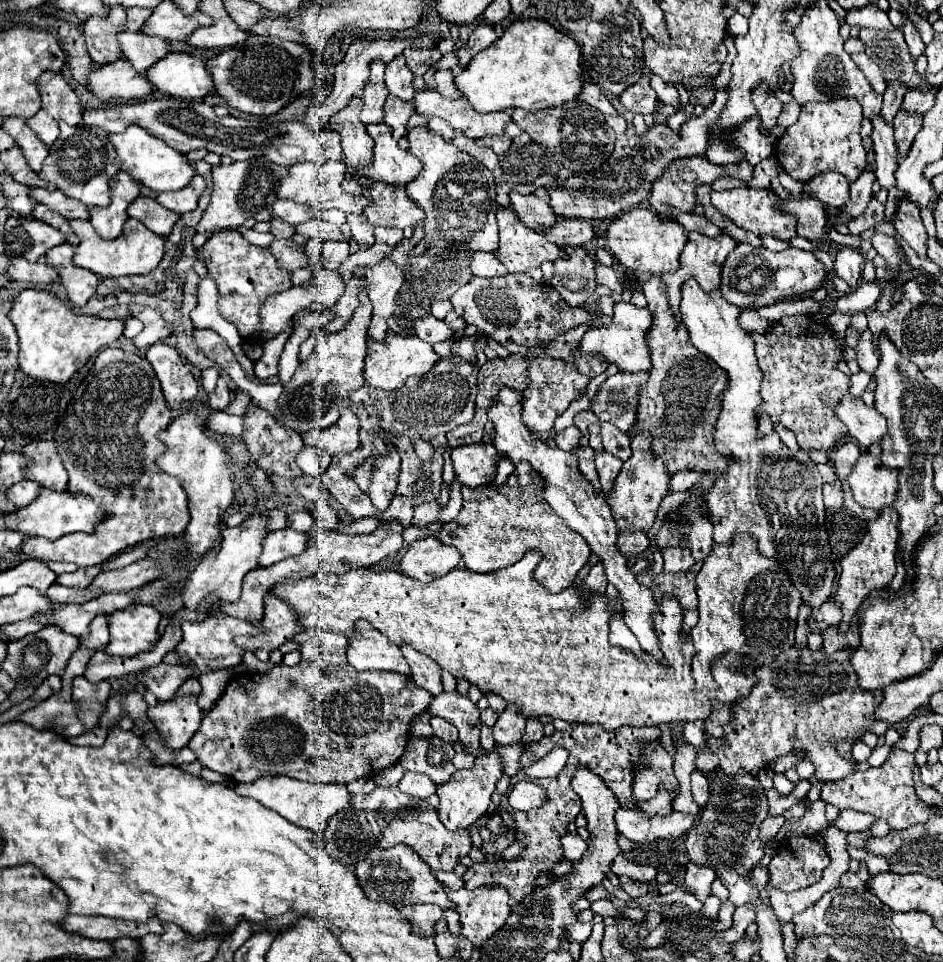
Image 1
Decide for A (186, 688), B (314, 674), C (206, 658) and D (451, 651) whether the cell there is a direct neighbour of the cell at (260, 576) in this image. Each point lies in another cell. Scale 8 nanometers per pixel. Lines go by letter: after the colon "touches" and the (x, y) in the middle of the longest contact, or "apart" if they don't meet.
A: apart
B: apart
C: touches (238, 617)
D: touches (321, 572)

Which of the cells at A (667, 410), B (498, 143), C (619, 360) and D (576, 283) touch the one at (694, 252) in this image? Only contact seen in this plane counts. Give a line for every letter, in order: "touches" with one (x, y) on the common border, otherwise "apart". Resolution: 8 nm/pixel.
A: touches (668, 299)
B: apart
C: apart
D: apart

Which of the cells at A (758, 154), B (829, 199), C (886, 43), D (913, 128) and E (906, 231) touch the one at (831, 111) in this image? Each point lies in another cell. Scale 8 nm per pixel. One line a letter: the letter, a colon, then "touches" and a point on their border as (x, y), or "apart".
A: touches (774, 146)
B: touches (829, 171)
C: apart
D: apart
E: apart

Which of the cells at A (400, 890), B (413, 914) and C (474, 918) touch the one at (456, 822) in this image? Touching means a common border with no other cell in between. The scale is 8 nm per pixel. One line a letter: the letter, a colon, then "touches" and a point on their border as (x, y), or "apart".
A: apart
B: apart
C: apart

